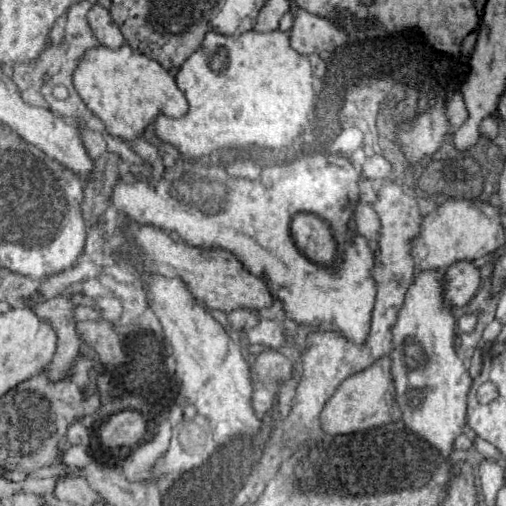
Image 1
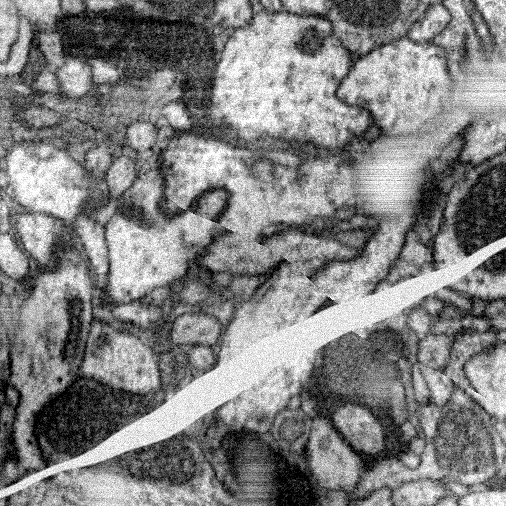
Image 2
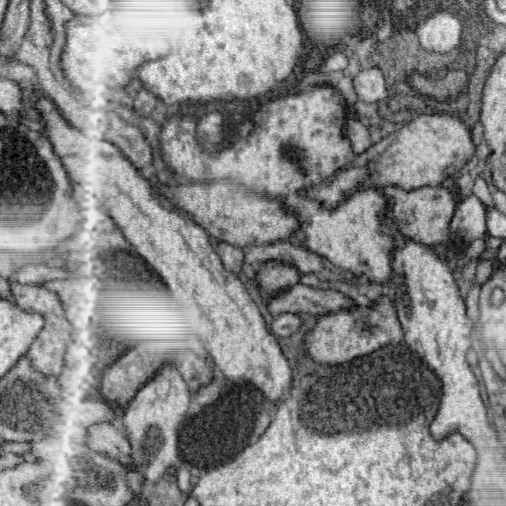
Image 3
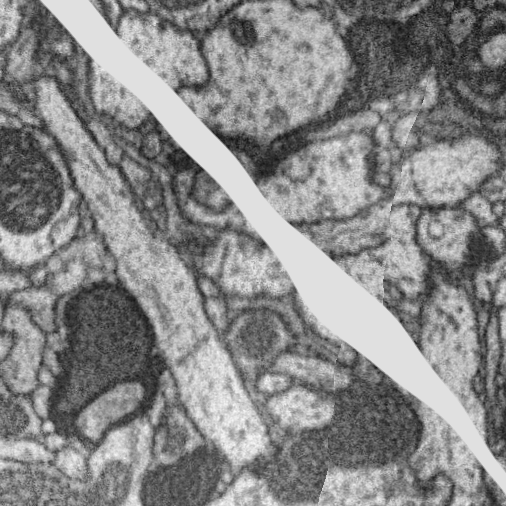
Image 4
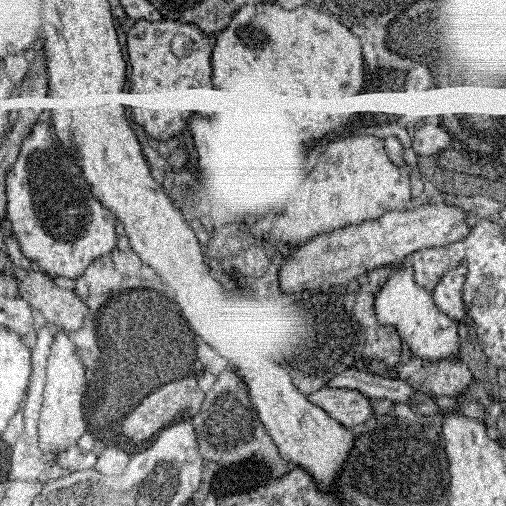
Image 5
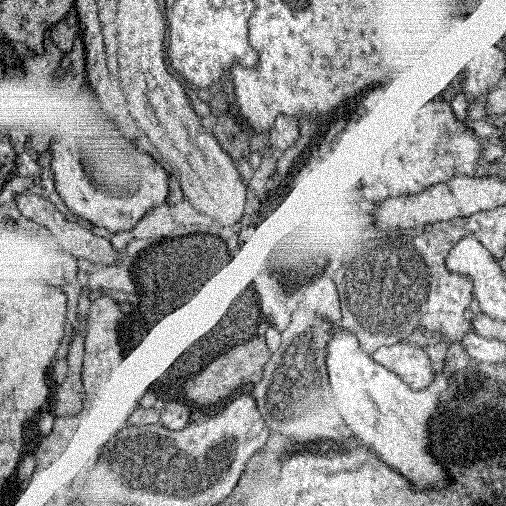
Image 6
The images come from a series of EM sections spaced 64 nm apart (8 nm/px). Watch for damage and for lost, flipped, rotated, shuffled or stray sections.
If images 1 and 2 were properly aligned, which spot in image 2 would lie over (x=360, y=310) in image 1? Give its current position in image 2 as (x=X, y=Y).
(x=124, y=263)

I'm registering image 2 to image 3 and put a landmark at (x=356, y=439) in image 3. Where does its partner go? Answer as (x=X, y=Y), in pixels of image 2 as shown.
(x=133, y=493)

